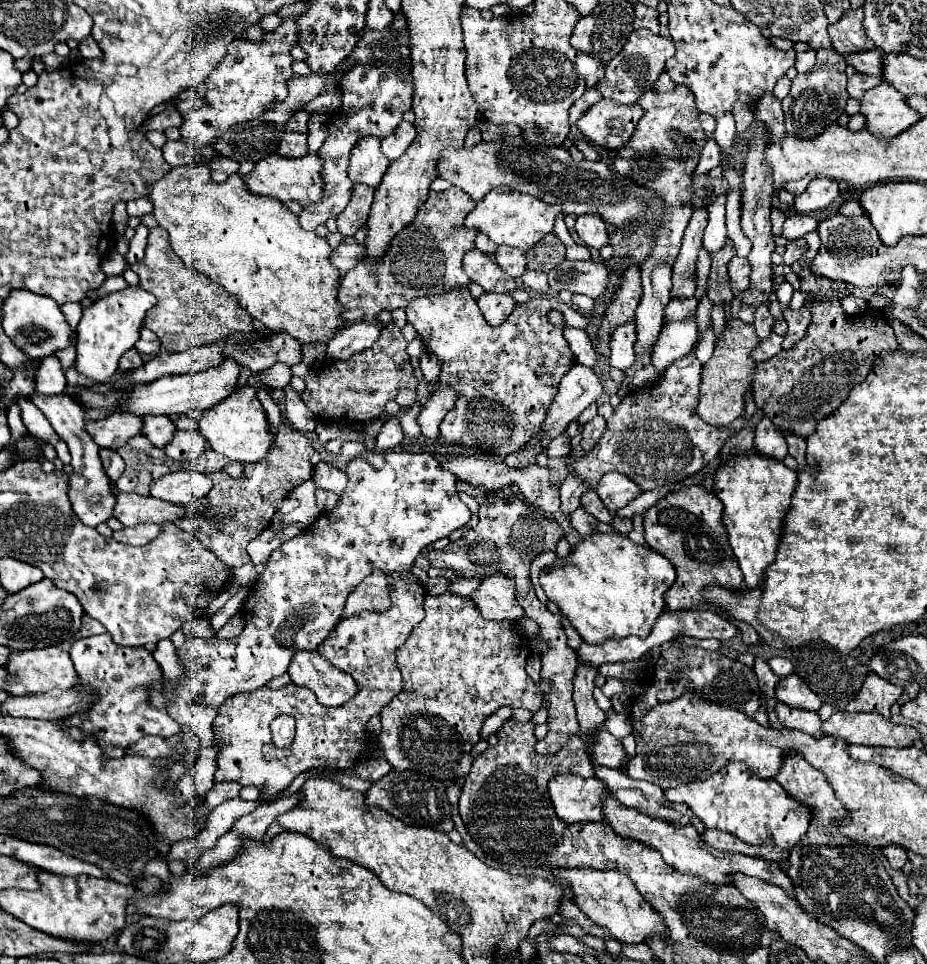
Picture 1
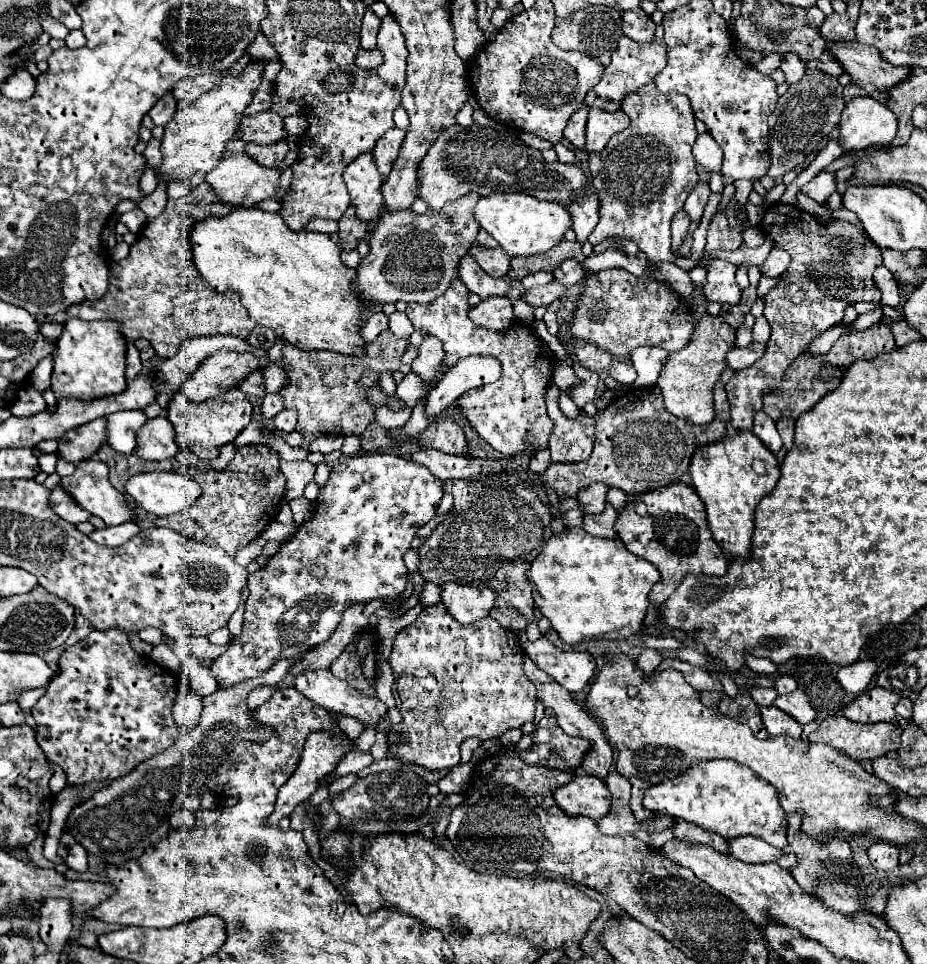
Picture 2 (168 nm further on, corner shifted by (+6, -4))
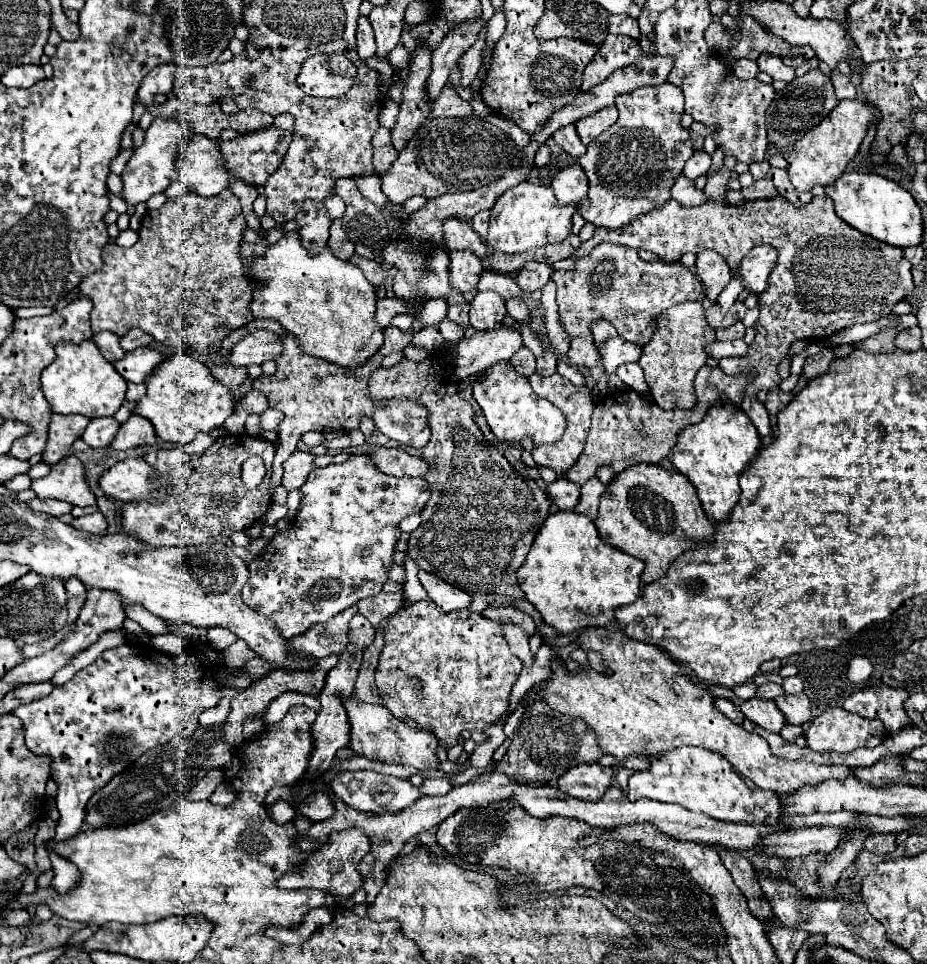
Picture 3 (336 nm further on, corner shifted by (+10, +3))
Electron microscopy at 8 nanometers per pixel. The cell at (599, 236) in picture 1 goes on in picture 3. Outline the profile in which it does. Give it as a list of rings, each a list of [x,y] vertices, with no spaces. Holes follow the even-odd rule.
[[[579,164],[563,168],[551,182],[551,188],[563,206],[579,206],[581,200],[587,198],[589,182],[585,172],[579,168]]]

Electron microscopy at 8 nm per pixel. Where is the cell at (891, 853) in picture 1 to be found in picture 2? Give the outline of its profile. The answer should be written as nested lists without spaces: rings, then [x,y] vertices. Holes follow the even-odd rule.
[[[877,841],[867,849],[869,861],[881,871],[891,871],[899,865],[899,847],[889,841]]]

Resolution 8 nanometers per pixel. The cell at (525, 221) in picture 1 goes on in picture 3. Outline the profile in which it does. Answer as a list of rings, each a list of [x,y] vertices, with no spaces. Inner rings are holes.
[[[521,182],[511,190],[505,190],[499,196],[499,202],[491,208],[491,222],[487,244],[493,250],[501,250],[507,254],[527,252],[531,248],[541,248],[547,244],[557,244],[571,234],[571,216],[575,214],[573,206],[559,206],[553,190],[545,184]]]

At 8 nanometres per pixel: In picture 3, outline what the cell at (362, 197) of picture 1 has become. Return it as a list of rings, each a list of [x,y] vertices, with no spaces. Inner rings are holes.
[[[337,218],[337,220],[331,222],[329,248],[331,248],[333,254],[335,254],[337,258],[341,258],[341,260],[349,260],[349,258],[355,254],[351,240],[347,238],[347,234],[345,234],[345,230],[343,230],[343,226],[341,226],[341,218]]]

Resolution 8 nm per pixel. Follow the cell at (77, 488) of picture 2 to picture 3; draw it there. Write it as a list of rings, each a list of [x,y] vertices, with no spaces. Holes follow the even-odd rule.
[[[73,454],[57,462],[45,478],[33,480],[31,488],[39,498],[65,500],[73,506],[97,506],[97,498],[87,482],[85,466]]]

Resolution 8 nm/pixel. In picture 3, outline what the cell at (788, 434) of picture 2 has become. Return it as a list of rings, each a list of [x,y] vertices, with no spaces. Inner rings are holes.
[[[775,388],[775,390],[771,390],[771,392],[767,394],[765,408],[767,408],[769,416],[771,416],[773,432],[775,432],[775,434],[777,434],[777,414],[779,414],[779,410],[783,410],[783,408],[789,404],[789,400],[791,400],[791,394],[785,394],[785,392],[779,390],[779,388]]]

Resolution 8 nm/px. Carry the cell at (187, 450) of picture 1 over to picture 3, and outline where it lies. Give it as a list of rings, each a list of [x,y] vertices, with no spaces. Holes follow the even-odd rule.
[[[133,414],[125,424],[121,424],[111,446],[115,450],[127,450],[127,448],[155,446],[155,444],[159,444],[159,438],[151,422],[147,422],[147,418],[139,418],[137,414]]]

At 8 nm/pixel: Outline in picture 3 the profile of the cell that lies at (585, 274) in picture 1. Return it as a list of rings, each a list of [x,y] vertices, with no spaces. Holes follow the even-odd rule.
[[[485,268],[477,290],[493,290],[493,292],[501,294],[503,298],[531,298],[531,294],[525,294],[521,290],[521,286],[517,284],[517,280],[513,276],[497,272],[493,268]]]

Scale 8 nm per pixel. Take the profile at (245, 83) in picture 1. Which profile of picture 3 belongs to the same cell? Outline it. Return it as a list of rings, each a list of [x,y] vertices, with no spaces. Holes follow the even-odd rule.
[[[155,118],[151,128],[145,132],[143,146],[135,148],[135,154],[127,162],[121,178],[123,178],[123,196],[125,202],[135,206],[137,202],[145,202],[151,194],[163,192],[171,182],[179,178],[179,170],[175,170],[175,158],[179,158],[179,150],[183,150],[183,142],[195,134],[187,130],[183,122],[167,122],[167,118]]]

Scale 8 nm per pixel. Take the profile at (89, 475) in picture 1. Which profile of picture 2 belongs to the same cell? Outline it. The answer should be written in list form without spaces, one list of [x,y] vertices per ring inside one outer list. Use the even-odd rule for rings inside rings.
[[[59,485],[49,495],[49,507],[53,513],[57,513],[61,519],[69,523],[83,523],[89,519],[89,513],[79,509],[79,505],[75,505],[75,501],[71,501],[71,497],[67,497],[63,489],[59,489]]]

